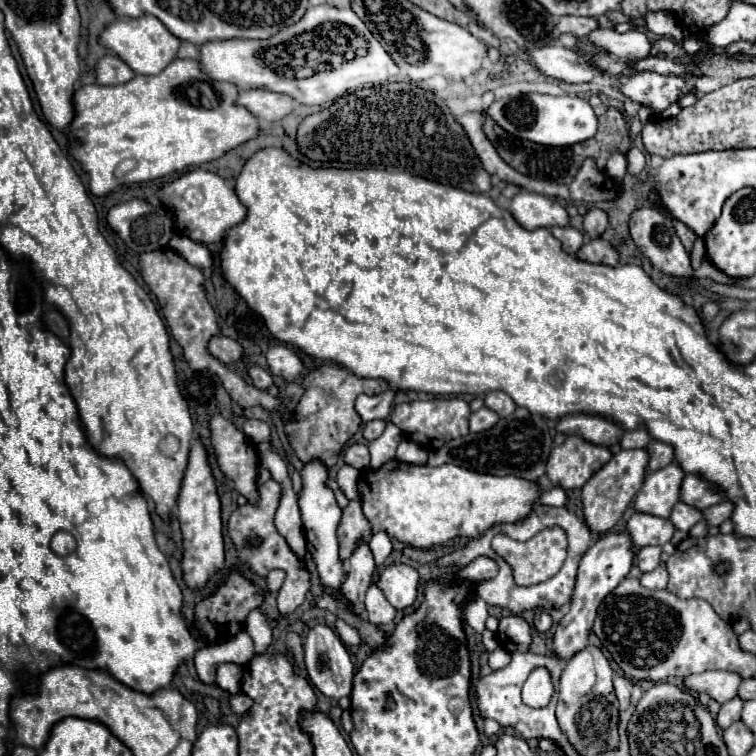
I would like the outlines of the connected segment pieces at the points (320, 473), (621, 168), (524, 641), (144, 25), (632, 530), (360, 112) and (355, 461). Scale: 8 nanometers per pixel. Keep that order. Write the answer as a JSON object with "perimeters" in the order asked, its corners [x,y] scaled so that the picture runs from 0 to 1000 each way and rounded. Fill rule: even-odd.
{"perimeters":[[[[410,611],[410,616],[402,616],[402,622],[399,622],[402,646],[397,651],[394,669],[397,669],[397,680],[399,680],[399,690],[402,690],[405,714],[413,722],[410,733],[413,733],[413,741],[415,741],[415,746],[421,751],[423,770],[426,770],[426,775],[442,780],[444,794],[452,796],[460,804],[460,796],[450,783],[450,775],[458,767],[458,757],[455,757],[455,746],[452,746],[452,741],[447,735],[447,712],[444,712],[444,698],[447,698],[452,677],[450,677],[450,672],[444,667],[442,651],[431,643],[431,635],[434,635],[434,624],[431,624],[431,616],[426,616],[426,611]]],[[[810,204],[802,217],[802,230],[807,230],[815,238],[823,238],[828,230],[828,206],[825,204]]],[[[667,815],[661,820],[656,841],[659,841],[659,852],[672,862],[680,862],[680,860],[696,862],[704,849],[701,828],[690,815]]],[[[185,21],[185,24],[156,24],[146,34],[140,34],[130,45],[130,58],[151,69],[159,79],[164,79],[177,98],[190,98],[190,101],[204,101],[212,98],[230,77],[238,63],[238,53],[230,50],[214,29],[204,21]]],[[[836,680],[836,685],[828,693],[828,704],[833,706],[836,725],[849,725],[857,720],[881,720],[886,717],[892,706],[892,696],[886,696],[886,688],[860,683],[860,680]]],[[[505,111],[497,116],[474,119],[447,130],[437,143],[402,156],[392,175],[394,201],[413,214],[437,217],[444,222],[508,222],[513,228],[540,228],[579,243],[606,246],[616,254],[646,254],[648,230],[635,222],[635,214],[622,193],[611,167],[601,159],[590,138],[571,122],[563,122],[548,111]]],[[[466,587],[463,593],[458,593],[458,598],[455,598],[455,614],[468,616],[468,619],[474,619],[474,622],[487,619],[487,616],[489,616],[487,593],[479,590],[479,587]]]]}

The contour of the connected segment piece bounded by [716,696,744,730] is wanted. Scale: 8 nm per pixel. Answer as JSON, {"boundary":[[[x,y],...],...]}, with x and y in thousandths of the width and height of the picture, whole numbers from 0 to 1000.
{"boundary":[[[974,921],[974,923],[968,923],[966,929],[960,929],[960,931],[955,931],[955,937],[952,937],[952,942],[947,944],[947,958],[950,958],[950,963],[963,963],[968,955],[974,955],[974,952],[979,952],[979,942],[981,942],[981,926]]]}

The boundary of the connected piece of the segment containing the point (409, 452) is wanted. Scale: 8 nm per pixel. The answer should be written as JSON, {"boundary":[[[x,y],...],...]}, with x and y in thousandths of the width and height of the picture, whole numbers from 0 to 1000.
{"boundary":[[[532,582],[526,595],[524,595],[524,606],[529,611],[540,611],[540,614],[563,614],[566,598],[558,595],[558,590],[553,590],[542,582]]]}

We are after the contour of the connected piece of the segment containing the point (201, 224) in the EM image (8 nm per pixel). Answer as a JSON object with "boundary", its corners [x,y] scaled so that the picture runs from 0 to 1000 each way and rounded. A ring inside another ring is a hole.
{"boundary":[[[254,225],[220,243],[214,251],[209,251],[209,262],[230,280],[235,307],[267,323],[291,323],[296,310],[325,288],[325,272],[315,265],[310,249],[304,249],[288,230],[272,225]]]}

